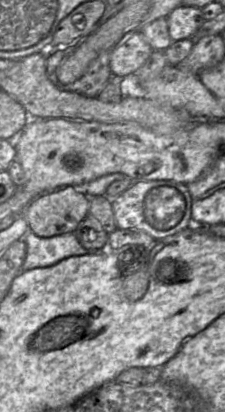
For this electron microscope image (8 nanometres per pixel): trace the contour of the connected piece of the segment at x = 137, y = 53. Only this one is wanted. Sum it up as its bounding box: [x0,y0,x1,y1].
[109,32,153,78]

